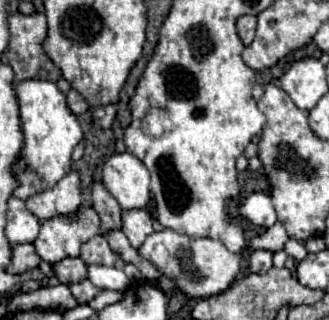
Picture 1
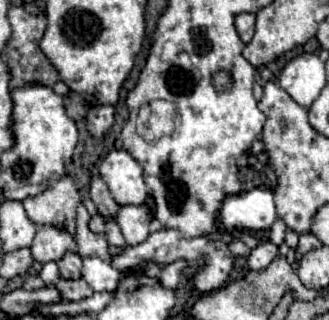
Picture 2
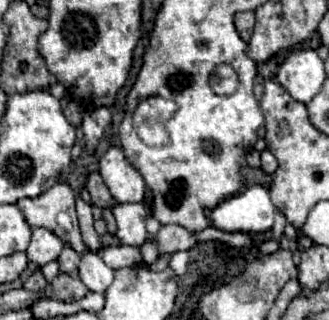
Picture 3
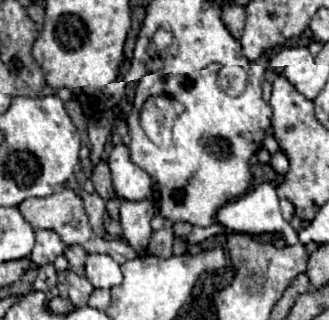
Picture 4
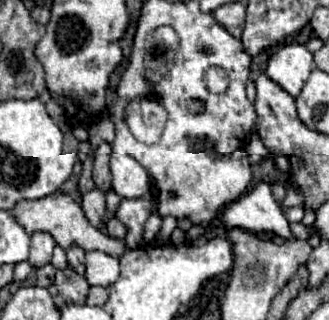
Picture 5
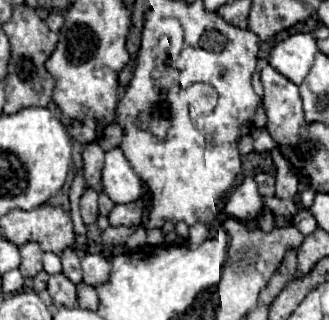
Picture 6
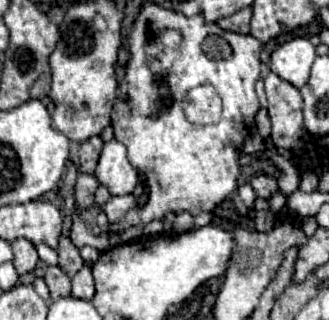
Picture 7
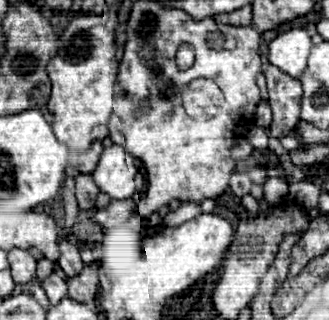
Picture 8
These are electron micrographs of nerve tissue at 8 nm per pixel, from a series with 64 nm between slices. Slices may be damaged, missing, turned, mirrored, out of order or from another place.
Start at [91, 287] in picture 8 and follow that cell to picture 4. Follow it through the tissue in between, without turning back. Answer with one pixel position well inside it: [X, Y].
[100, 300]

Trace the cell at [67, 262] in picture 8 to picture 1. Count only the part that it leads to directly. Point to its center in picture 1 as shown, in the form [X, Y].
[70, 271]

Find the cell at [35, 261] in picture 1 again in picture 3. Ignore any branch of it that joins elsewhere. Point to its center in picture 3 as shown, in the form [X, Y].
[7, 269]

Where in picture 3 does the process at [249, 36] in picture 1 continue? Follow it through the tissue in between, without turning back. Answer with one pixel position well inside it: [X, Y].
[245, 21]

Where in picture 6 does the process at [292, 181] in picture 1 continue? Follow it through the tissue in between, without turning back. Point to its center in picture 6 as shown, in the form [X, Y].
[328, 157]

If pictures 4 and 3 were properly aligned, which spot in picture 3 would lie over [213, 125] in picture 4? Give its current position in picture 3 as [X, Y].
[205, 125]

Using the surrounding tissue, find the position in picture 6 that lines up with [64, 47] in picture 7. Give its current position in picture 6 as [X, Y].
[66, 54]

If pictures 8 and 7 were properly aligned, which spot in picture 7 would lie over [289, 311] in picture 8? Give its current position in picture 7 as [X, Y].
[289, 318]

